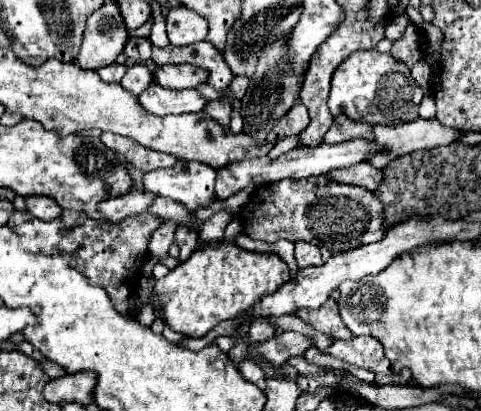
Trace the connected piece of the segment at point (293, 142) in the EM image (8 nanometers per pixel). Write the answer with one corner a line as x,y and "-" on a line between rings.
299,135
289,137
289,139
281,139
281,141
277,141
277,143
273,145
273,149
269,151
269,157
279,157
279,155
283,155
283,153
287,153
287,151
291,151
291,149
299,147
299,145
301,145

